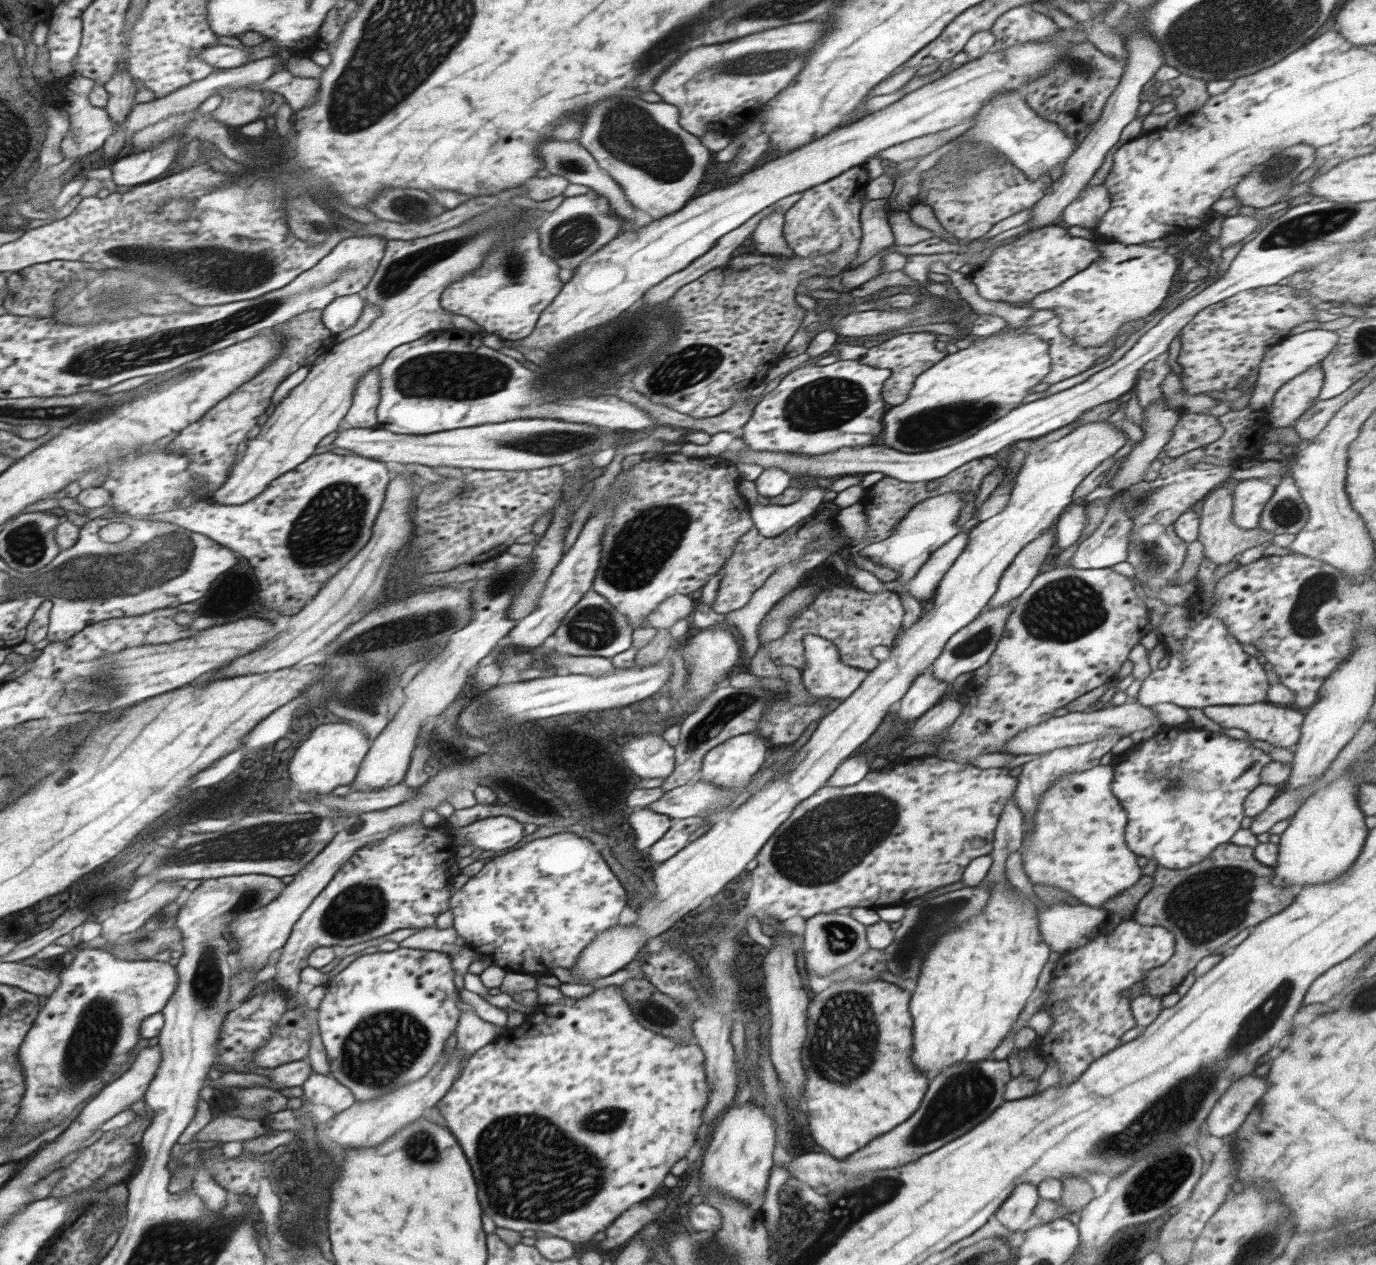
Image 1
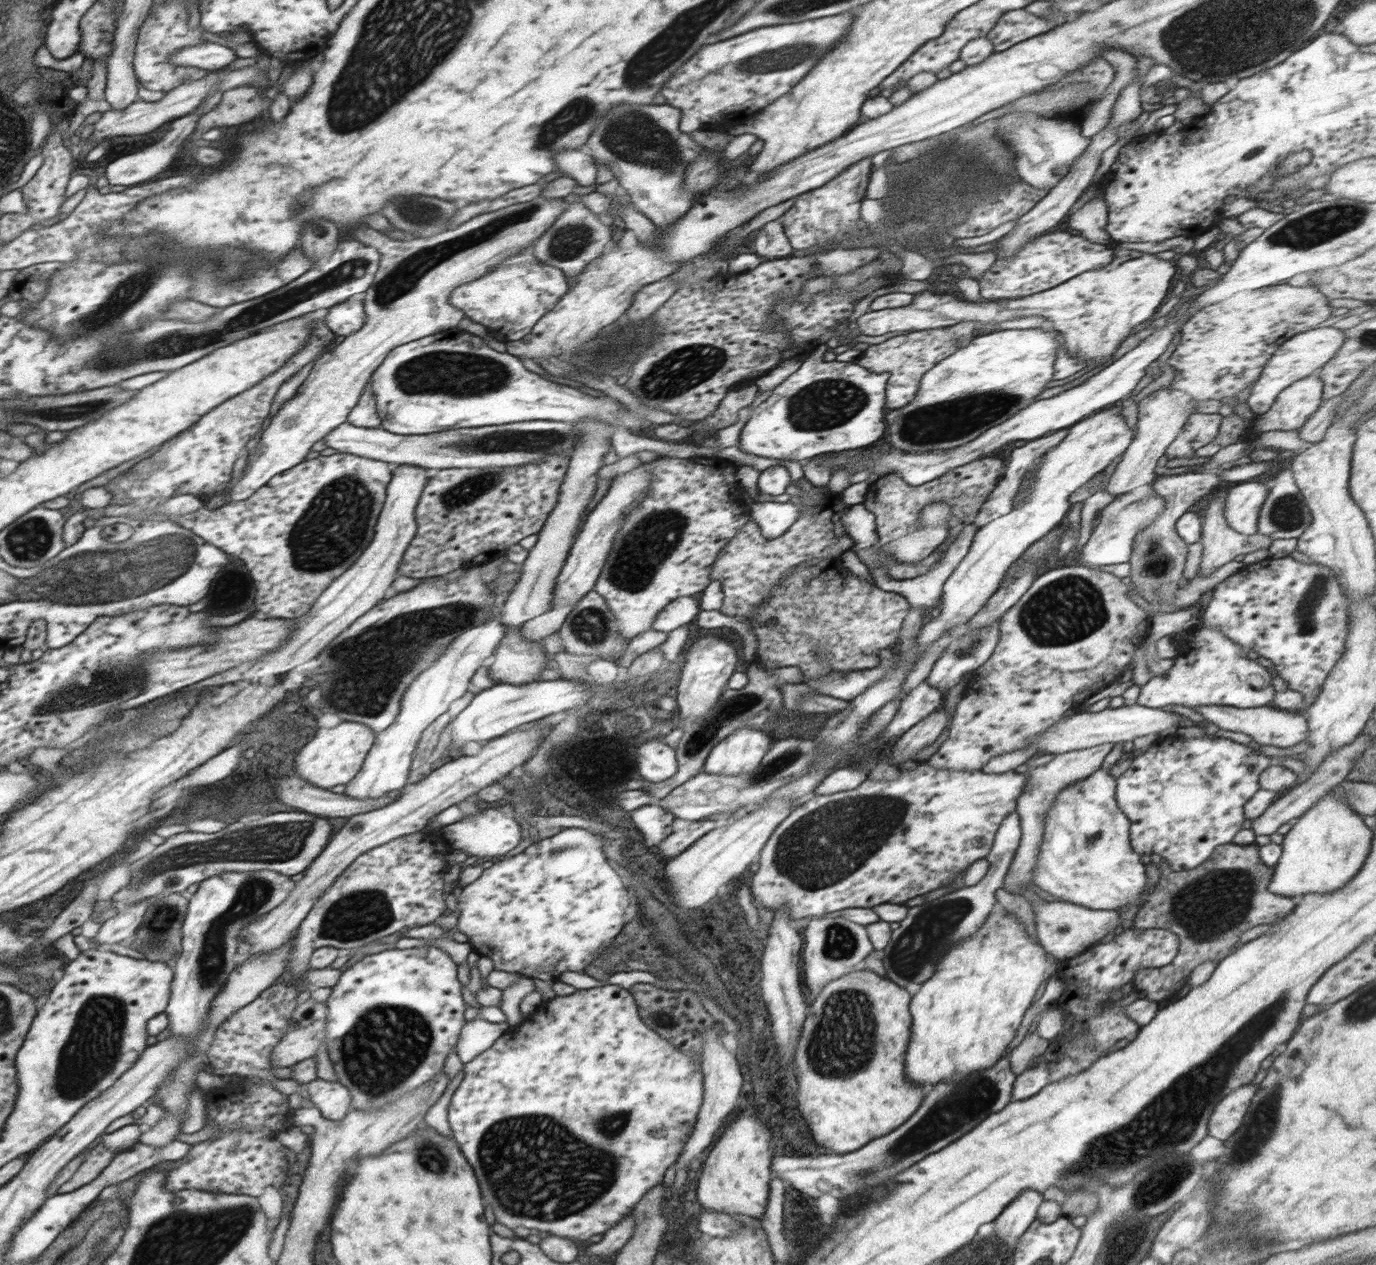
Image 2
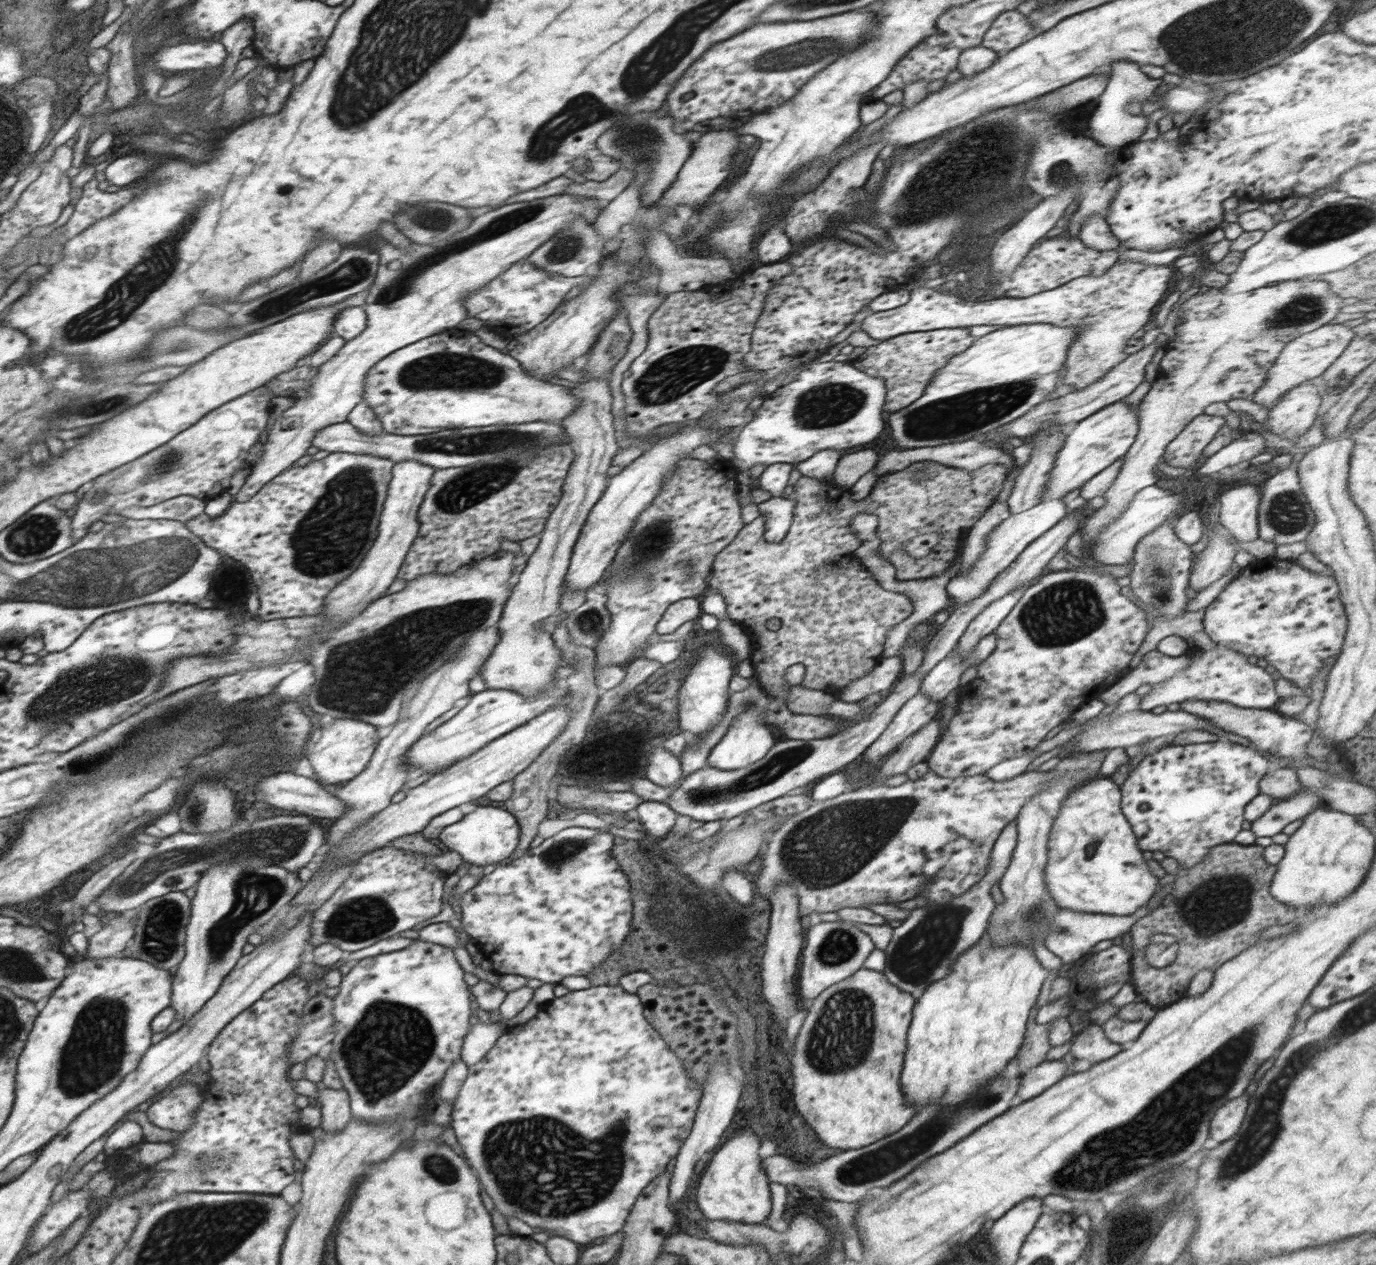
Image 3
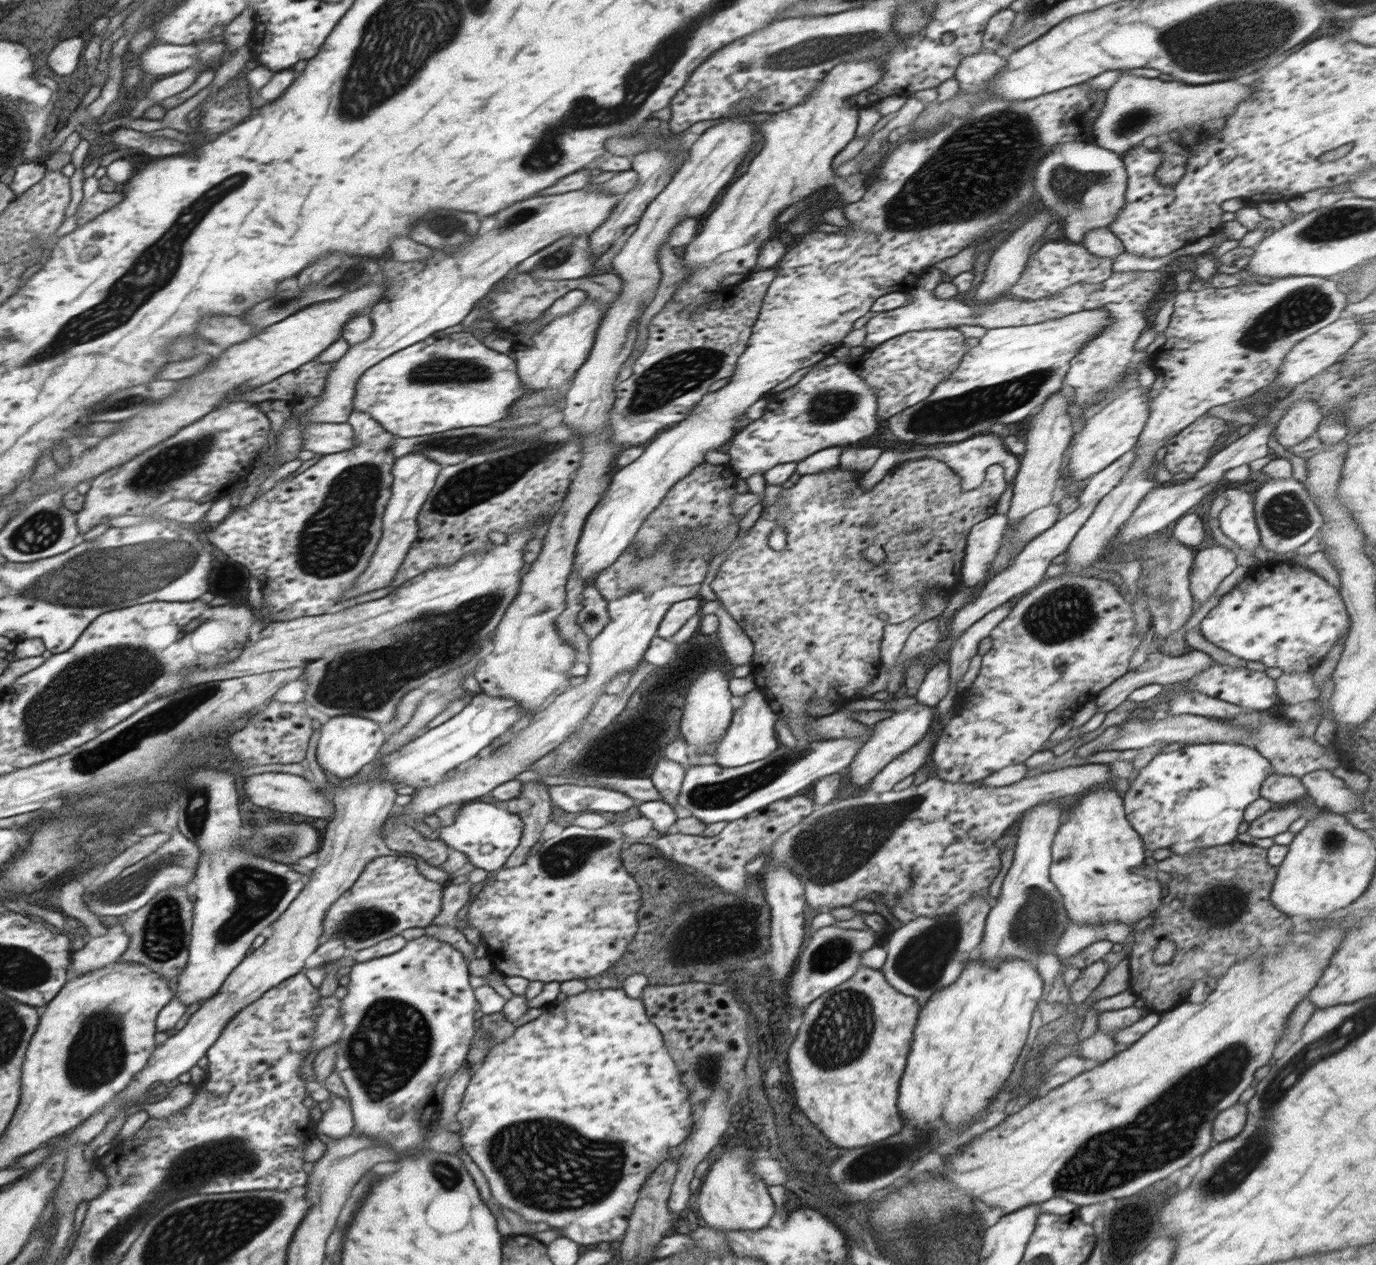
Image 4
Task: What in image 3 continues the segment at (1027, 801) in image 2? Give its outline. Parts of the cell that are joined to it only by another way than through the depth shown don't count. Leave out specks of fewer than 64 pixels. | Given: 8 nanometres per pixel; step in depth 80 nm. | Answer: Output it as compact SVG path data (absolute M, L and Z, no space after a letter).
M1103 749L1095 751L1094 753L1087 753L1086 756L1077 757L1077 759L1074 759L1071 754L1061 758L1057 766L1055 766L1052 771L1048 772L1048 774L1052 774L1052 781L1047 782L1045 790L1041 790L1038 794L1035 794L1030 801L1024 803L1022 811L1020 811L1018 817L1015 818L1017 822L1017 843L1012 852L1008 869L999 882L1004 901L995 905L993 913L989 916L989 923L986 930L989 940L991 940L995 946L1022 944L1024 947L1033 949L1034 944L1045 944L1046 937L1050 932L1052 919L1055 917L1055 914L1059 912L1059 906L1056 904L1054 897L1050 894L1046 882L1044 882L1044 866L1046 866L1048 862L1048 841L1052 825L1056 817L1058 817L1060 805L1063 804L1064 798L1069 794L1070 788L1074 786L1075 781L1078 780L1078 778L1084 778L1084 776L1096 777L1100 773L1105 756L1108 755L1110 751L1111 750Z

